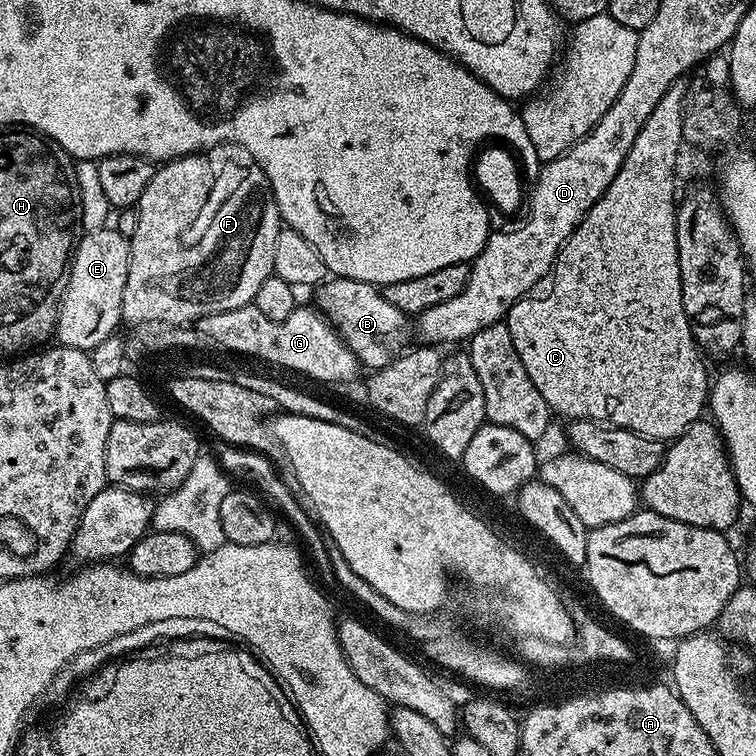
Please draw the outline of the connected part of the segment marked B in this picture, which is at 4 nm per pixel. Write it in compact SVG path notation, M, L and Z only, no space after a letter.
M337 276L325 279L324 283L315 289L314 295L315 307L340 333L341 338L348 343L348 349L356 355L356 359L365 369L375 370L386 366L390 357L401 351L400 339L407 328L409 331L409 317L405 316L402 310L398 310L398 306L386 302L383 291L377 285Z

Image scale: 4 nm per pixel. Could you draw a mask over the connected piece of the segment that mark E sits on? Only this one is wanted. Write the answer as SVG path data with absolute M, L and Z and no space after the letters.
M105 226L96 232L85 231L75 245L70 267L66 272L66 281L63 285L64 297L60 299L60 313L56 319L55 339L65 348L77 348L83 352L97 348L106 337L117 331L116 327L122 324L122 294L126 290L126 274L130 254L128 253L129 237L117 232L115 227Z

